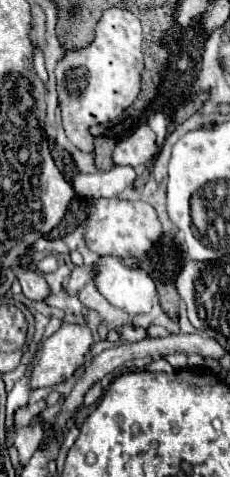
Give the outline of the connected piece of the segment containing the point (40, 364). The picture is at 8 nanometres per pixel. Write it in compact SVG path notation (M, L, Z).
M63 323L61 329L55 335L51 335L49 339L43 341L43 349L31 361L31 367L33 367L31 387L33 389L37 389L37 387L53 387L57 383L63 383L63 381L71 379L71 375L79 367L83 367L91 345L93 345L93 333L91 333L91 329L87 325Z

